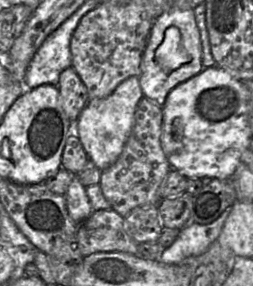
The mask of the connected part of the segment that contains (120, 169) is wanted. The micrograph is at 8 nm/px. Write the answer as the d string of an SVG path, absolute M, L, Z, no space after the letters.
M143 96L134 112L134 123L117 160L108 168L101 170L99 185L111 209L122 217L144 205L158 205L162 200L160 186L170 171L166 156L160 143L162 129L161 106Z

